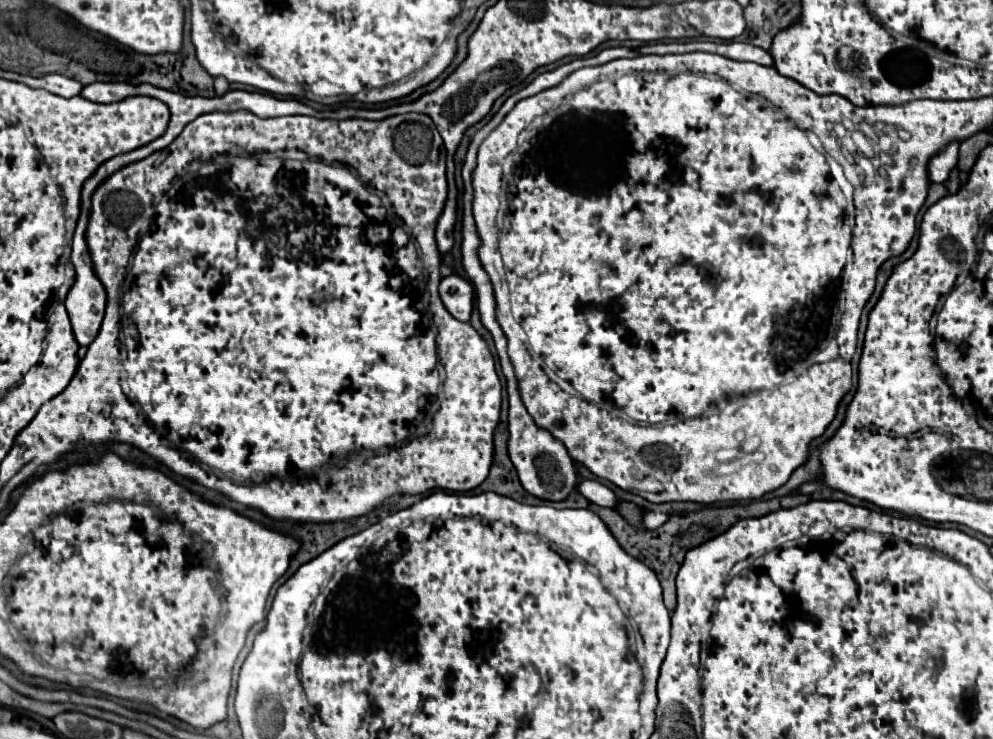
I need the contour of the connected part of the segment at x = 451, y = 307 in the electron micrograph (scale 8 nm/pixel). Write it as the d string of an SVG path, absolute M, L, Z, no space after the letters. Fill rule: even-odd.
M459 275L445 277L439 285L439 295L445 309L457 321L469 321L471 309L473 309L473 287L465 283L463 277Z

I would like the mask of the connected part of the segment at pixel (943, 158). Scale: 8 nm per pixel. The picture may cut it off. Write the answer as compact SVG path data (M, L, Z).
M953 141L929 159L929 165L927 165L929 181L945 183L949 179L951 171L957 167L957 159L959 159L959 141Z

